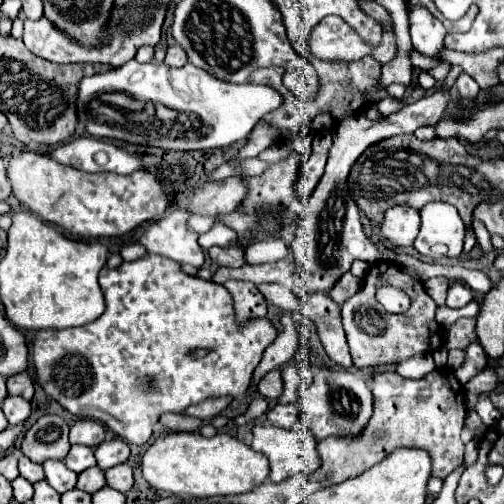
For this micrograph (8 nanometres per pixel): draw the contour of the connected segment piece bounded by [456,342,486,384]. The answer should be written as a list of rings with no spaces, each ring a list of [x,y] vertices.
[[[472,342],[466,348],[466,358],[464,364],[456,370],[456,378],[466,384],[470,378],[474,378],[482,368],[486,366],[486,354],[482,352],[482,346],[478,342]]]

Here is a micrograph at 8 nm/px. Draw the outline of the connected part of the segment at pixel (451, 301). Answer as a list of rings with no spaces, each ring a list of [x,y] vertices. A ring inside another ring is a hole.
[[[452,282],[450,284],[446,306],[450,306],[450,308],[462,308],[462,306],[466,306],[472,300],[474,300],[474,292],[470,288],[466,288],[462,282]]]

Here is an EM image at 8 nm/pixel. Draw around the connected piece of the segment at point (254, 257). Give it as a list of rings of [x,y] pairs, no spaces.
[[[262,240],[246,248],[248,264],[262,264],[262,262],[276,262],[290,256],[290,244],[284,240]]]

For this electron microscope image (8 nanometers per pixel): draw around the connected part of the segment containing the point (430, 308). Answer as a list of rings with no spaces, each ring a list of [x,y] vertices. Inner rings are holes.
[[[374,262],[364,278],[362,290],[342,304],[342,322],[344,322],[354,366],[366,368],[366,366],[380,366],[380,364],[396,364],[400,360],[412,358],[414,354],[434,350],[436,348],[434,336],[440,330],[438,322],[434,320],[434,314],[436,314],[436,304],[426,294],[420,280],[404,274],[394,262]],[[384,284],[392,284],[410,296],[408,312],[390,314],[376,302],[374,292]]]

